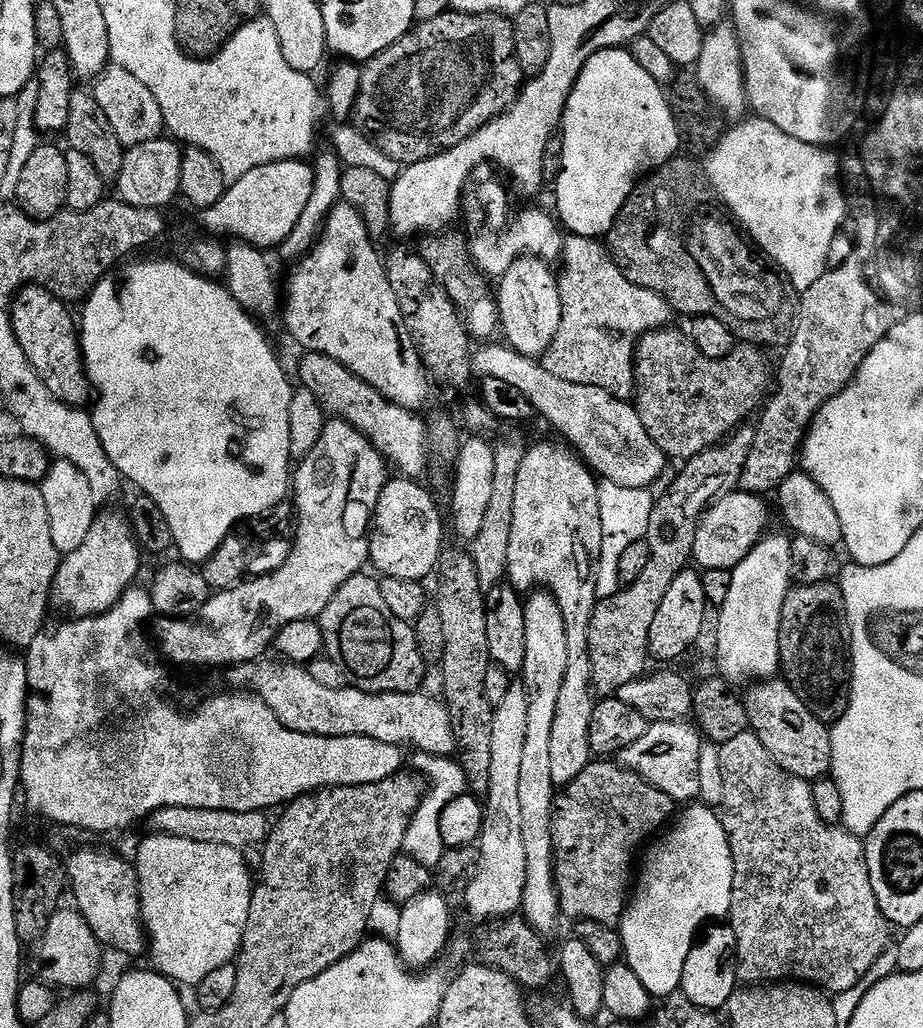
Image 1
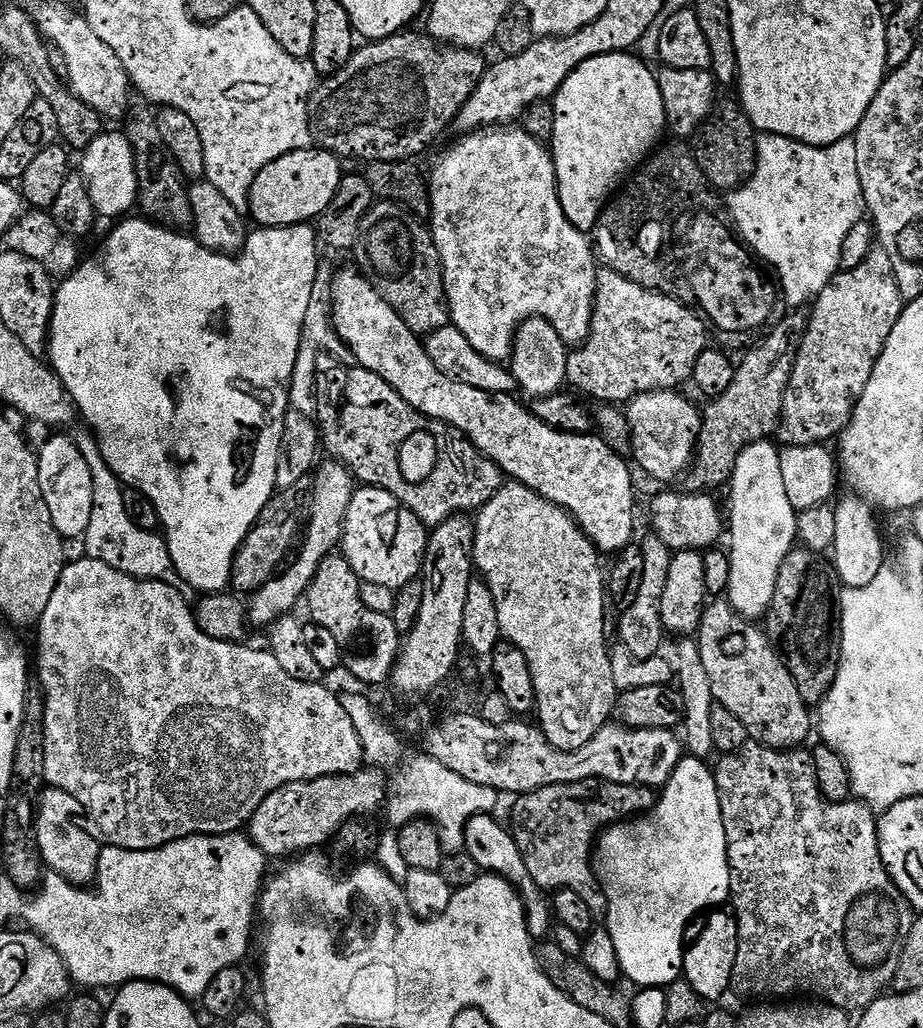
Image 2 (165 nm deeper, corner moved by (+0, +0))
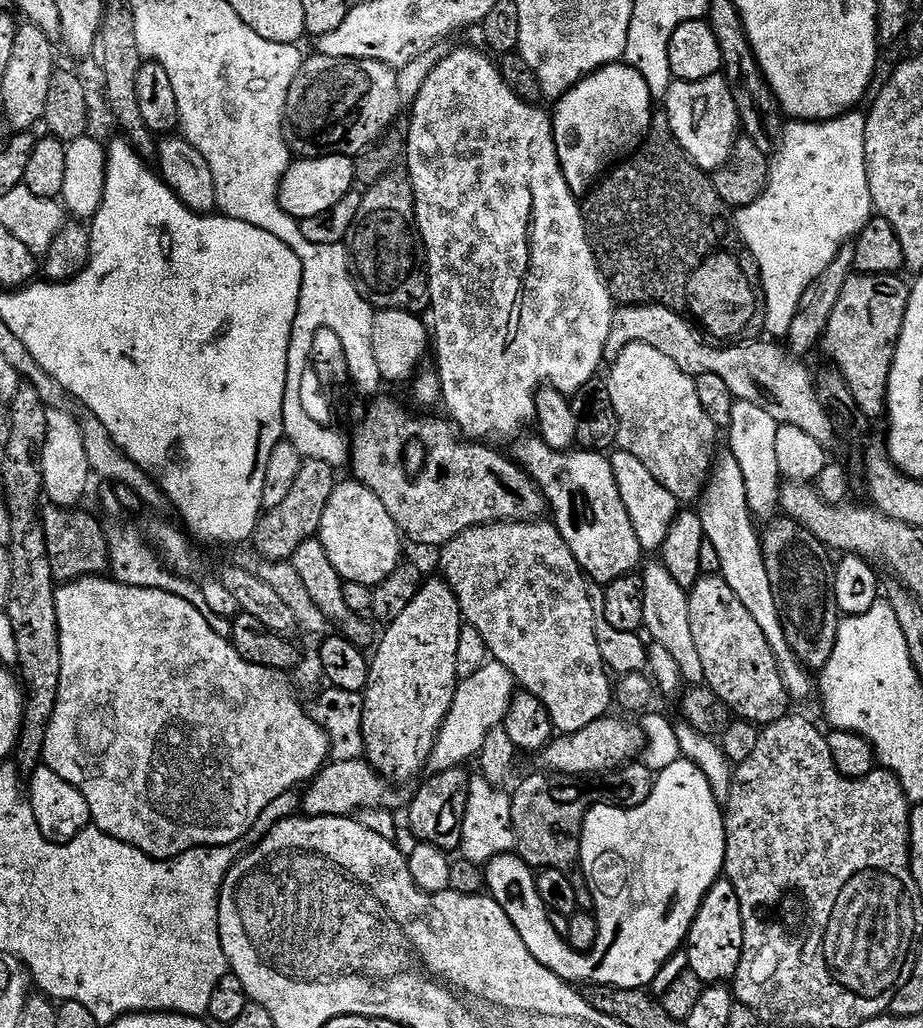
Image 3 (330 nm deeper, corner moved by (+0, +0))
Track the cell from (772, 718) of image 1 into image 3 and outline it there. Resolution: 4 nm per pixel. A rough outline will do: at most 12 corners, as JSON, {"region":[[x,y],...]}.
{"region":[[719,574],[688,592],[706,687],[739,719],[789,715],[776,655]]}

